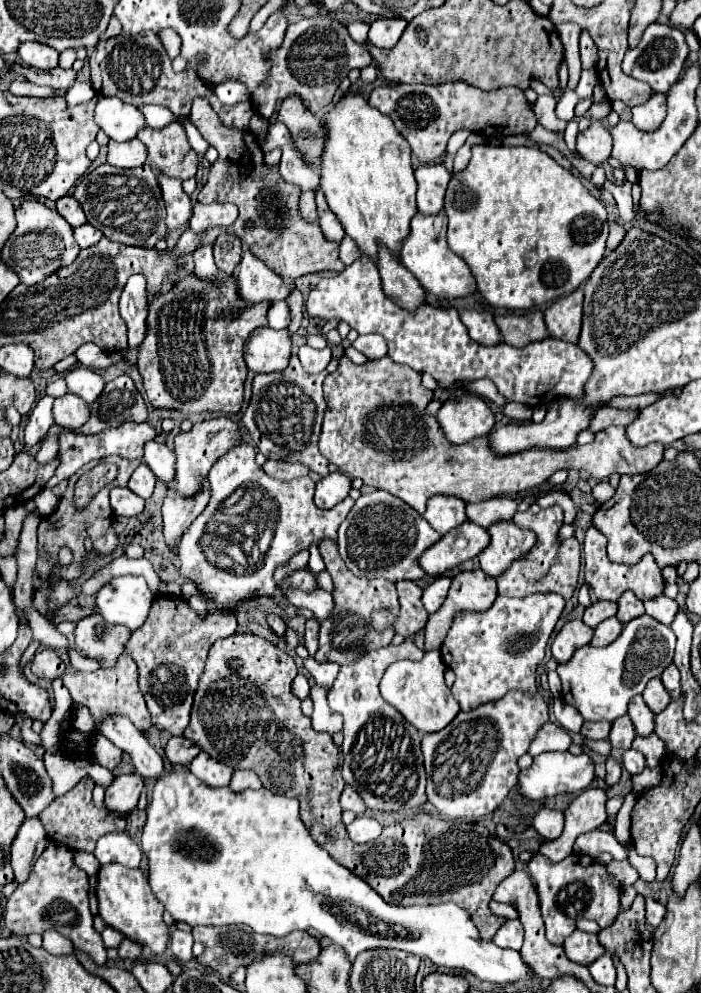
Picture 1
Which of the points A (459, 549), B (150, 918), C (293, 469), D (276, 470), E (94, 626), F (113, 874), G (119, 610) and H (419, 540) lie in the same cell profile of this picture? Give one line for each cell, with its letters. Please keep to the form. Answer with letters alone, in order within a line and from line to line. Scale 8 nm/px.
A
B F
C D
E
G
H

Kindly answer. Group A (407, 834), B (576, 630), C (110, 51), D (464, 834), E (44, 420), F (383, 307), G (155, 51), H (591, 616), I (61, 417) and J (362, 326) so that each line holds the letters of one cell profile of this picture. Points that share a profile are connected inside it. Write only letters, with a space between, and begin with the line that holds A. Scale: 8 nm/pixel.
A D
B
C G
E
F J
H
I

